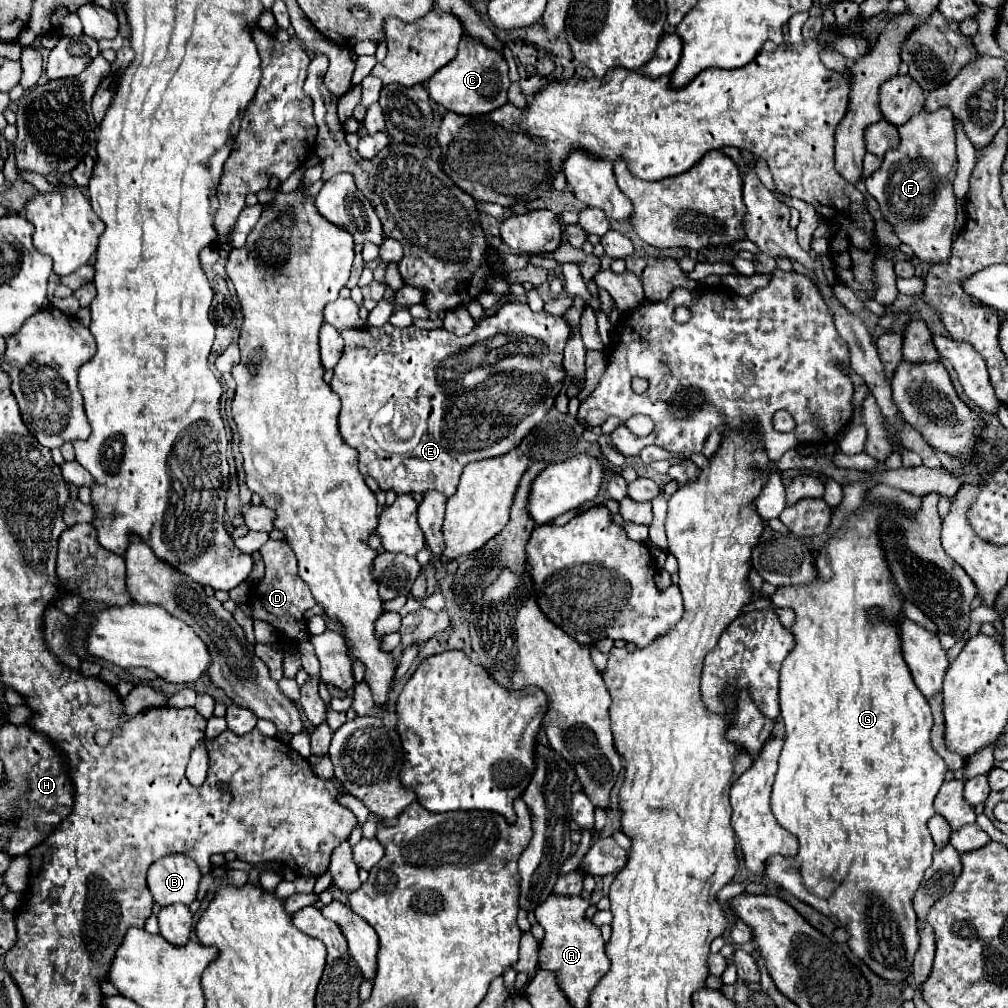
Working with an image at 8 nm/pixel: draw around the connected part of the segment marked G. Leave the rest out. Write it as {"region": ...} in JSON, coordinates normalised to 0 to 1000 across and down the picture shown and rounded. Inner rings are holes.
{"region":[[[860,501],[856,507],[848,509],[842,515],[842,519],[838,523],[834,523],[834,527],[830,531],[826,531],[818,539],[818,543],[813,545],[813,549],[809,551],[809,561],[813,566],[811,576],[807,576],[803,580],[779,580],[779,582],[773,582],[769,590],[765,590],[765,598],[769,602],[785,602],[791,610],[791,618],[787,622],[791,642],[785,646],[785,650],[779,654],[779,658],[775,662],[773,699],[775,699],[775,711],[779,717],[779,737],[777,737],[777,745],[773,751],[773,765],[771,765],[769,777],[767,777],[765,805],[771,813],[771,816],[791,830],[793,846],[789,852],[777,852],[777,850],[763,852],[761,872],[769,874],[771,878],[777,878],[779,884],[783,884],[785,888],[793,890],[793,894],[805,898],[807,902],[811,902],[813,906],[822,910],[830,920],[840,922],[842,924],[840,938],[846,943],[846,947],[852,949],[868,967],[872,967],[874,971],[880,971],[888,979],[894,979],[896,977],[894,971],[898,971],[898,975],[900,975],[900,971],[906,963],[906,949],[908,949],[910,939],[912,939],[912,916],[910,916],[910,906],[906,904],[906,888],[908,888],[910,880],[914,878],[914,872],[916,872],[918,864],[922,862],[924,848],[928,844],[926,832],[922,832],[920,813],[928,809],[926,793],[928,793],[928,789],[936,777],[939,759],[924,741],[924,735],[922,735],[922,727],[924,727],[924,719],[926,719],[924,703],[922,703],[920,693],[914,689],[914,686],[906,678],[902,662],[894,650],[892,628],[884,616],[888,610],[894,610],[894,594],[892,594],[892,586],[890,586],[888,578],[884,576],[884,568],[882,568],[882,563],[878,559],[878,553],[876,553],[876,547],[874,547],[872,535],[870,535],[870,523],[872,523],[870,513],[872,513],[874,503],[878,503],[878,501]],[[866,600],[872,600],[878,606],[880,614],[874,618],[862,620],[858,606]]]}

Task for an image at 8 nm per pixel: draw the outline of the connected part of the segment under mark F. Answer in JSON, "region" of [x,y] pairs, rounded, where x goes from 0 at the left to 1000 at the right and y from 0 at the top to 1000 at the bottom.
{"region":[[[934,106],[934,110],[918,110],[906,114],[898,124],[892,126],[892,144],[886,150],[880,150],[876,164],[858,178],[862,193],[868,195],[872,207],[880,221],[884,221],[888,233],[894,241],[906,247],[906,253],[914,261],[938,261],[943,253],[945,241],[945,223],[947,223],[947,191],[945,191],[945,174],[949,172],[949,154],[947,154],[947,130],[945,114]]]}

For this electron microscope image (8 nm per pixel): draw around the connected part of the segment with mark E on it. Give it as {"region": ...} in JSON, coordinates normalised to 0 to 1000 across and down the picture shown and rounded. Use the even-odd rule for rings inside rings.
{"region":[[[499,301],[491,313],[477,316],[473,320],[471,328],[467,332],[461,332],[461,334],[453,334],[453,332],[449,332],[449,330],[445,330],[441,326],[428,326],[428,328],[414,326],[412,322],[408,322],[404,326],[394,326],[394,324],[386,322],[386,320],[382,320],[380,324],[362,324],[362,326],[356,326],[356,328],[344,326],[338,332],[342,336],[342,346],[340,346],[340,352],[338,352],[336,360],[330,366],[332,372],[328,376],[328,386],[338,394],[336,430],[338,430],[340,438],[346,443],[354,445],[354,449],[356,449],[356,467],[360,471],[368,471],[376,479],[376,483],[380,487],[392,485],[398,491],[398,489],[408,489],[408,487],[422,489],[424,485],[434,485],[439,491],[447,493],[451,489],[451,485],[453,485],[457,467],[459,467],[459,463],[463,459],[485,455],[485,453],[495,453],[495,451],[505,449],[541,414],[541,406],[545,408],[549,404],[551,394],[555,392],[555,388],[559,384],[559,378],[561,378],[561,370],[559,370],[559,346],[561,346],[561,340],[568,332],[568,324],[559,314],[551,314],[551,313],[541,311],[541,309],[529,311],[525,307],[525,303],[519,303],[519,301]],[[483,324],[493,324],[493,350],[491,350],[491,346],[485,348],[487,344],[491,344],[491,342],[485,342],[485,340],[491,340],[491,338],[485,338],[483,330],[479,330],[479,328],[483,328]],[[523,336],[531,336],[531,340],[523,342],[521,340]]]}

